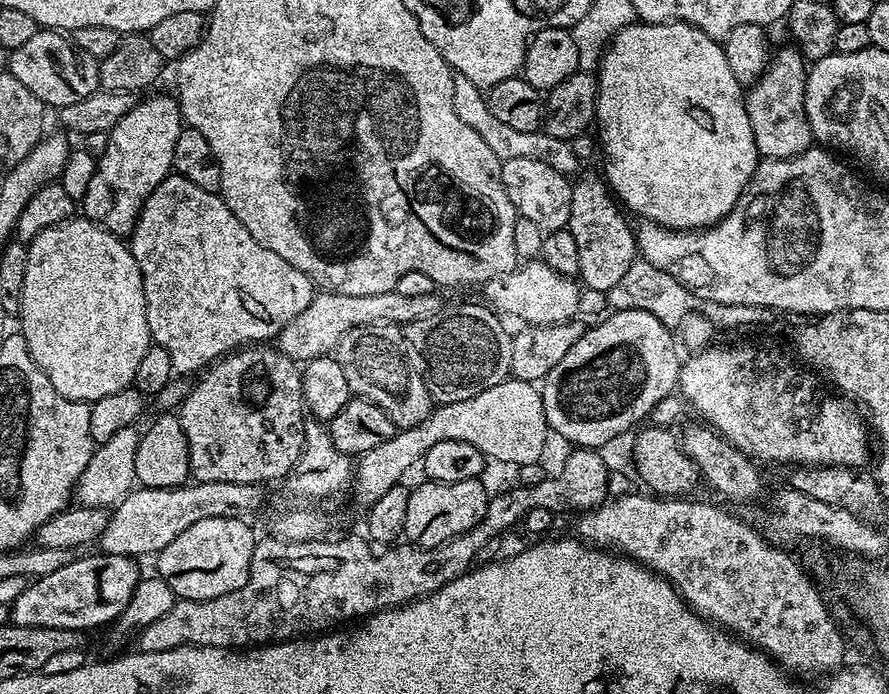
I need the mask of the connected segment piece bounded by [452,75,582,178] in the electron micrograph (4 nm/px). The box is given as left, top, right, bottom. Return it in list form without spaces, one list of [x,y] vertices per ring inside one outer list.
[[[453,75],[452,81],[454,82],[454,110],[458,110],[458,118],[462,118],[462,122],[466,122],[466,126],[470,126],[470,130],[476,131],[485,140],[486,146],[490,146],[490,150],[494,150],[494,154],[500,161],[503,162],[510,158],[538,158],[546,161],[550,166],[554,166],[554,170],[558,170],[558,174],[569,178],[575,177],[581,171],[579,168],[582,168],[582,162],[575,156],[569,141],[554,138],[543,130],[523,132],[513,130],[511,126],[505,126],[501,120],[494,118],[485,93],[478,86],[474,86],[474,82],[470,82],[470,78]]]

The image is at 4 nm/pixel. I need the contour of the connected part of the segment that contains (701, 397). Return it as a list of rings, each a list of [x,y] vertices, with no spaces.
[[[760,340],[757,344],[736,344],[733,348],[716,347],[709,346],[707,348],[701,348],[695,354],[689,355],[692,356],[689,360],[687,357],[681,363],[678,392],[690,405],[691,411],[693,408],[701,416],[699,419],[705,425],[711,426],[715,431],[719,432],[724,439],[731,442],[732,447],[742,450],[744,456],[750,457],[753,462],[759,462],[761,465],[788,464],[787,466],[823,466],[825,464],[840,464],[844,468],[854,469],[859,469],[863,465],[860,463],[868,456],[868,440],[870,444],[870,429],[865,417],[845,397],[839,394],[831,394],[832,396],[828,396],[829,389],[822,383],[821,377],[815,371],[805,367],[803,363],[798,362],[797,357],[789,349],[788,353],[782,345],[771,344],[768,340]]]

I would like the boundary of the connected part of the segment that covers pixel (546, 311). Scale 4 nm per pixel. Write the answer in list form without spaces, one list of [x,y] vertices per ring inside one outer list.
[[[524,262],[505,276],[495,276],[483,285],[483,299],[501,317],[517,316],[525,325],[567,324],[578,313],[578,298],[582,288],[573,277],[554,274],[543,262]]]

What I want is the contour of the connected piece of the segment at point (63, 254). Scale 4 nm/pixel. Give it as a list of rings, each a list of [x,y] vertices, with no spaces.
[[[72,218],[65,223],[55,224],[42,230],[42,234],[35,236],[27,245],[27,249],[26,282],[23,283],[22,302],[18,313],[19,331],[26,338],[26,346],[34,358],[34,362],[38,362],[42,374],[46,374],[46,378],[50,378],[50,386],[54,386],[54,390],[58,390],[58,394],[62,394],[62,398],[85,402],[106,398],[106,394],[118,394],[118,390],[133,387],[134,373],[138,371],[146,350],[151,348],[153,343],[150,326],[146,322],[146,294],[142,286],[142,270],[134,258],[131,247],[121,237],[116,236],[113,232],[107,232],[101,224],[95,224],[94,221],[83,218]]]

